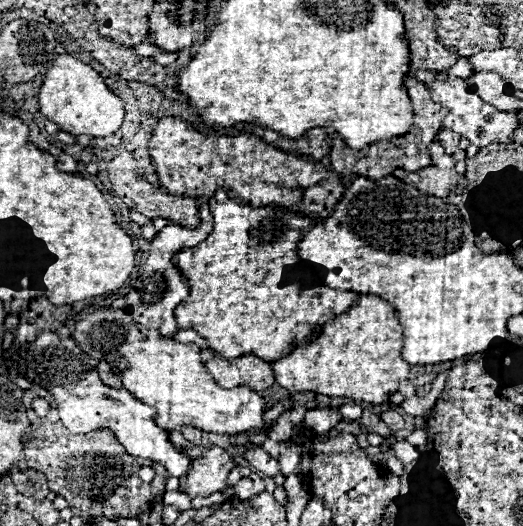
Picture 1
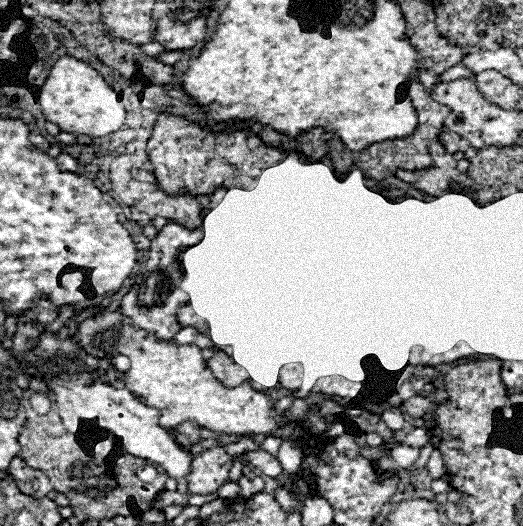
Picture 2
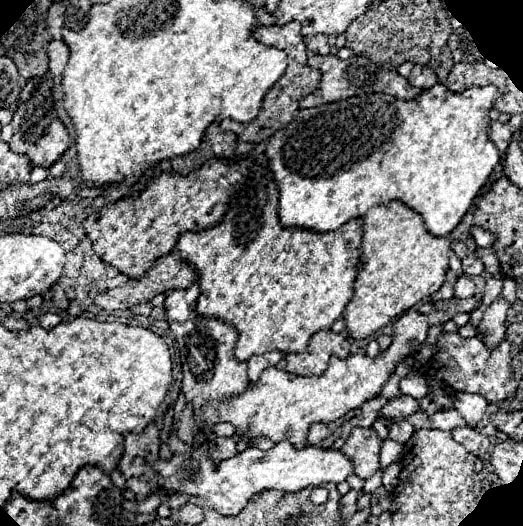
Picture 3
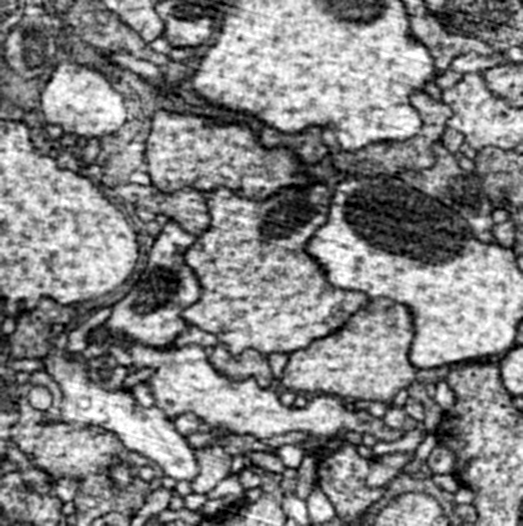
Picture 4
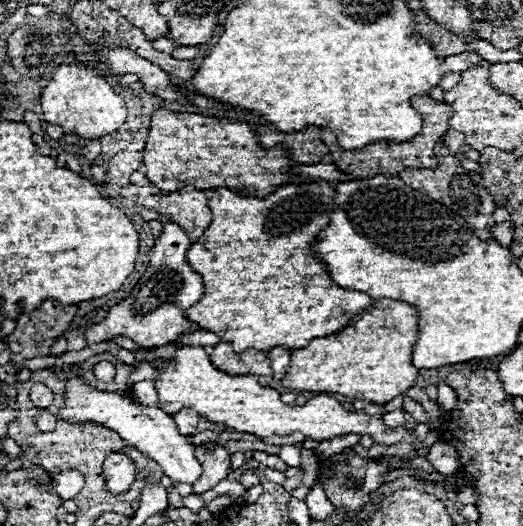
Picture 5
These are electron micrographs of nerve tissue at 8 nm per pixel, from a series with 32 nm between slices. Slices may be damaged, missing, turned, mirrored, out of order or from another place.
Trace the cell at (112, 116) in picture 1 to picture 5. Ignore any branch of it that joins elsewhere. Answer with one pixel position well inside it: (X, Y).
(80, 101)

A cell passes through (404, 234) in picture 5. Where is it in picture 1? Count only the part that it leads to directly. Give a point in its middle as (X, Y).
(386, 239)

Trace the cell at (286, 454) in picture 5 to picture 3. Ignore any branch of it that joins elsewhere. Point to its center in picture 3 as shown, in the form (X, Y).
(414, 385)

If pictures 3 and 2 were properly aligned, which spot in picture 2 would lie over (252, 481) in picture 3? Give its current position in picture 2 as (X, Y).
(107, 417)

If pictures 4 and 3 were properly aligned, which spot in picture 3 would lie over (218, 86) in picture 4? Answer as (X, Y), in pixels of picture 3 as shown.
(110, 162)

